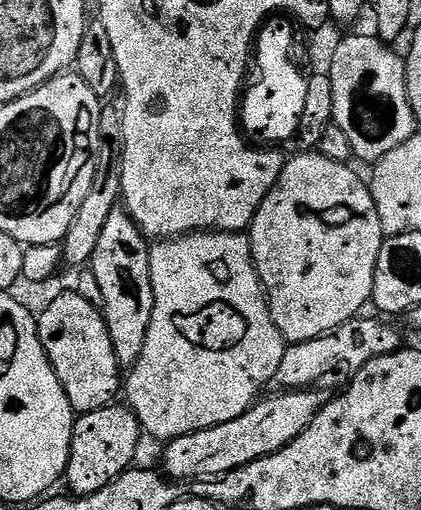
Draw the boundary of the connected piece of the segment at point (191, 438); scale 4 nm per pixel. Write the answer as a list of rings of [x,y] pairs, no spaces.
[[[315,387],[275,391],[272,397],[256,400],[237,419],[229,419],[229,423],[217,423],[217,427],[174,437],[166,442],[162,472],[176,483],[218,479],[237,467],[245,467],[270,453],[281,451],[281,447],[293,443],[293,439],[305,431],[305,427],[327,404],[328,394],[319,391]]]

